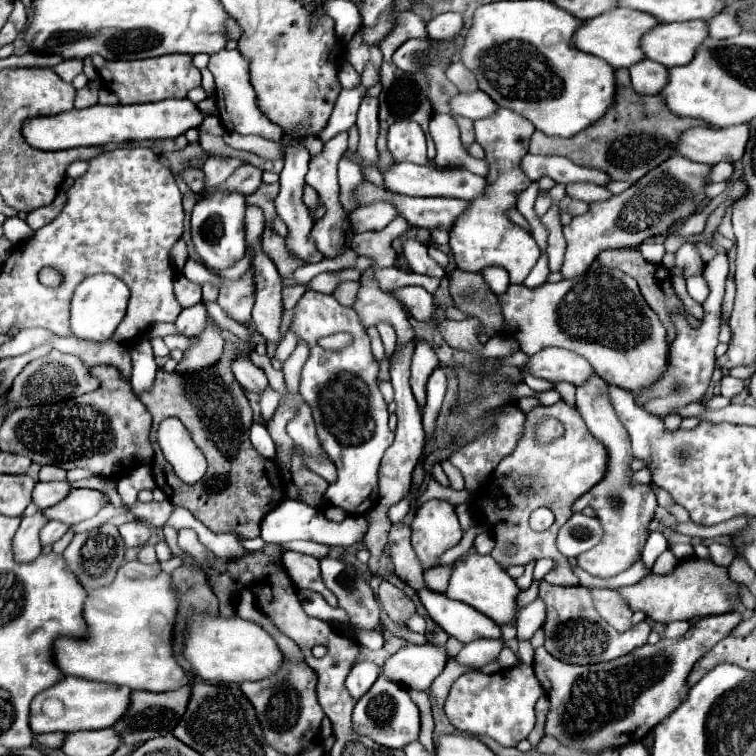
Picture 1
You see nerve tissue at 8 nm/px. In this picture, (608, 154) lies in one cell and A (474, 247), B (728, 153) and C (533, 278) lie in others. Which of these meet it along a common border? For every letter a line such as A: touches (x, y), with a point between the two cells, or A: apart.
A: touches (529, 141)
B: touches (686, 131)
C: apart

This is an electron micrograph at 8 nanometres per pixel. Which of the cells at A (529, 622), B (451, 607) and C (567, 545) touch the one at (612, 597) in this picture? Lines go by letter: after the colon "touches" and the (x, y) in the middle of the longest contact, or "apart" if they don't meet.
A: apart
B: apart
C: apart

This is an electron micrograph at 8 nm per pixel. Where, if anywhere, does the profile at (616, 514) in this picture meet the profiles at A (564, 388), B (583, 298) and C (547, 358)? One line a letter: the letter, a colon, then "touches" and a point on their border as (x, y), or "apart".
A: touches (575, 396)
B: touches (601, 378)
C: touches (585, 380)

